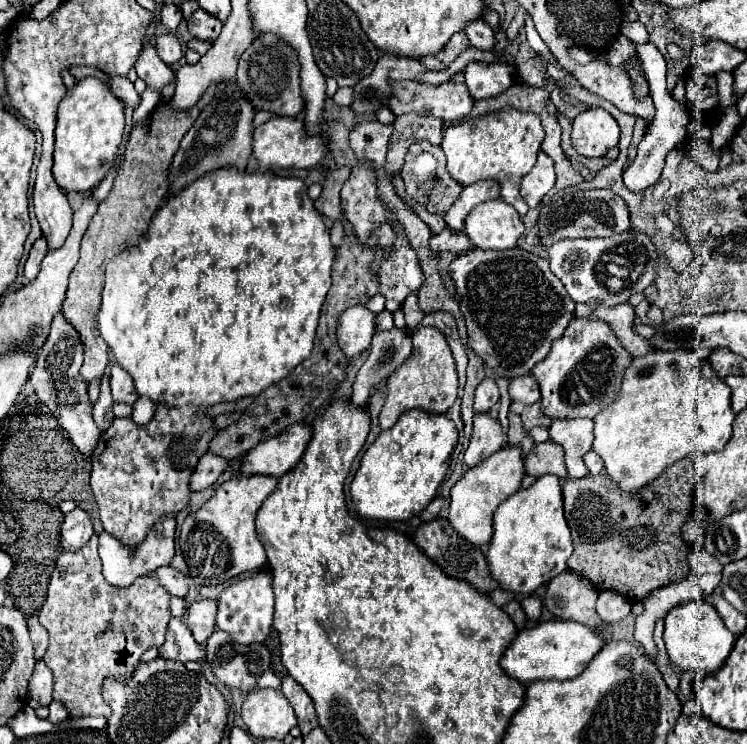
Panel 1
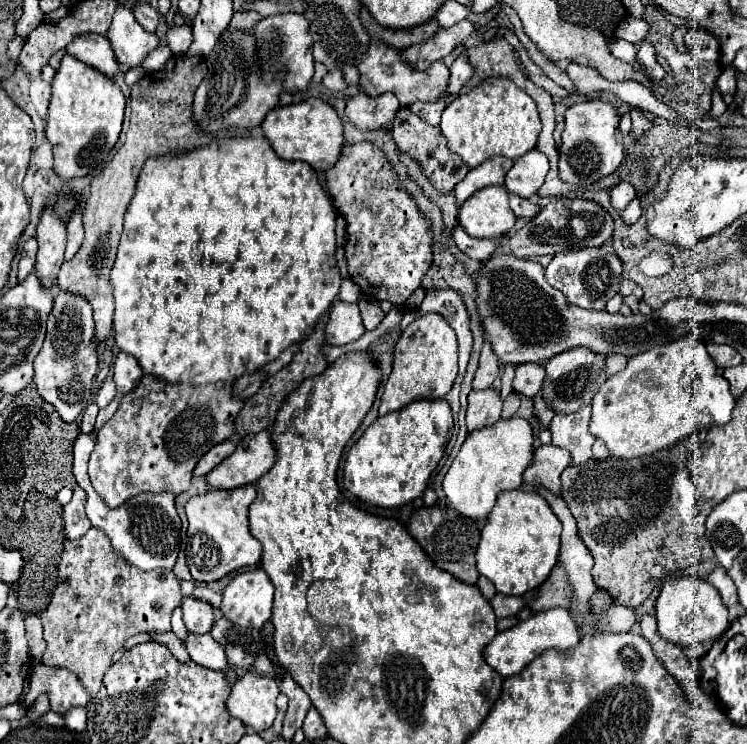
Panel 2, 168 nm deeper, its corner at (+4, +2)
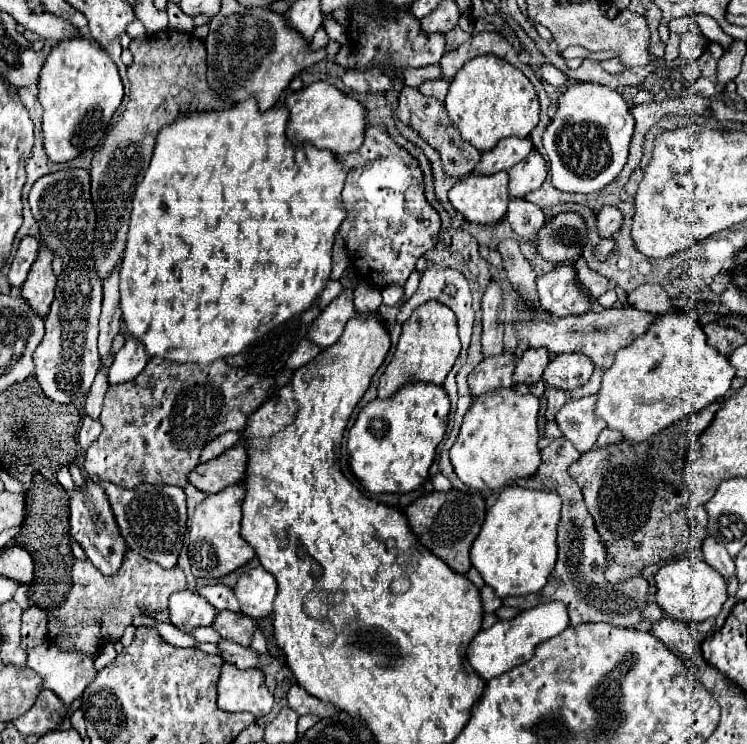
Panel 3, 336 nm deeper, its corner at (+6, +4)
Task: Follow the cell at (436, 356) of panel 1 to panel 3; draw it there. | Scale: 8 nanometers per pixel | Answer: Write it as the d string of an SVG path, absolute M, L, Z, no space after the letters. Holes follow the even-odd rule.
M429 300L421 304L403 324L397 350L379 378L379 392L377 392L379 398L389 398L407 382L443 384L457 356L459 356L459 334L457 334L455 312L437 300Z

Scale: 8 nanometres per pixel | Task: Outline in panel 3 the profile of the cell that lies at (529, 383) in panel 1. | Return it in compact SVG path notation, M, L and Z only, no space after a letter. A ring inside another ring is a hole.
M529 348L523 352L521 362L517 364L513 380L517 384L531 386L541 378L547 364L549 364L549 352L545 352L545 348Z

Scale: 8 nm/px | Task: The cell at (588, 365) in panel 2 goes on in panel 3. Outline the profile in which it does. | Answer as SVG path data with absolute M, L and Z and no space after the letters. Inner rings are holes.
M559 354L549 362L545 370L545 382L571 392L573 388L583 386L593 370L595 364L585 354Z

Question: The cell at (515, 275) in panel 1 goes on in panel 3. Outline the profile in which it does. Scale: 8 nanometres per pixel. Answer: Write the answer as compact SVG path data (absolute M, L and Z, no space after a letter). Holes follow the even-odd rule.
M521 304L521 312L519 312L521 322L515 326L517 338L519 340L527 340L529 348L547 348L551 354L561 354L561 352L581 352L587 354L597 368L601 370L609 370L613 360L615 360L615 352L619 348L629 346L637 336L641 336L647 326L655 320L655 314L649 312L639 312L635 308L609 308L609 310L601 310L601 312L593 312L589 310L587 314L581 316L565 316L565 318L551 318L547 312L543 310L527 310Z

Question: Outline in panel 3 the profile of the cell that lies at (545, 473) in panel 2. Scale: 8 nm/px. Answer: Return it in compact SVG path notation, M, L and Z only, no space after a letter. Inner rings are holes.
M559 438L549 442L541 450L541 464L537 472L527 478L525 482L517 482L523 488L533 488L533 490L555 490L563 502L561 506L561 520L557 524L557 546L559 546L559 556L557 564L549 576L547 586L541 592L527 594L527 596L513 596L505 598L503 606L513 606L517 610L527 610L543 602L553 602L559 600L567 606L569 612L569 622L581 624L581 622L607 622L613 626L621 628L635 628L641 624L643 618L643 608L651 600L649 592L649 582L643 574L629 576L625 582L611 584L605 580L603 572L609 566L609 556L605 550L605 544L601 542L601 536L595 528L593 516L589 514L581 488L575 484L575 480L567 474L567 468L579 458L581 454L569 444L569 440Z

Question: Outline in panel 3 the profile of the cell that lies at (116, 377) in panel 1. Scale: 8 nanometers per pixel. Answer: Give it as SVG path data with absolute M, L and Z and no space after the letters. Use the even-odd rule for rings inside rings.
M129 336L125 346L115 354L115 362L109 368L109 382L119 384L125 380L133 380L133 376L137 376L145 368L147 358L149 356L145 352L145 346Z

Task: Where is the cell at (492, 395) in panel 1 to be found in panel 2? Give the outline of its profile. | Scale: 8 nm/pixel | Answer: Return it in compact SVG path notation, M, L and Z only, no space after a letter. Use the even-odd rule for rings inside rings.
M485 342L483 350L481 350L481 358L479 358L479 368L473 378L473 390L491 388L491 384L495 382L497 376L499 376L499 360L495 358L491 346L487 346L487 342Z

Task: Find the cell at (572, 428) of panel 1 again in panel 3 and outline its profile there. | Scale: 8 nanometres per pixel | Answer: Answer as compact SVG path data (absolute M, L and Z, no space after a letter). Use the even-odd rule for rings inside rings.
M597 396L569 400L557 414L559 428L581 454L595 446L599 432L607 426L605 420L595 416L595 402Z

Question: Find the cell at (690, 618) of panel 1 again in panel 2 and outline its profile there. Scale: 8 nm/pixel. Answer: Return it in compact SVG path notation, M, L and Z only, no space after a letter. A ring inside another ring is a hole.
M675 576L663 582L661 594L657 598L655 606L659 634L663 640L681 646L683 650L695 646L695 644L715 644L721 640L721 636L729 628L727 620L727 608L719 600L719 592L707 584L703 578L685 578Z

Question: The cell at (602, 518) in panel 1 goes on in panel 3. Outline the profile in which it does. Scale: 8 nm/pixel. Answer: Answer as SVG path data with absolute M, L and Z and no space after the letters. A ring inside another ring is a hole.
M705 410L689 414L645 442L631 444L621 440L605 448L589 450L569 466L569 476L583 490L585 504L593 514L603 544L607 546L611 566L605 570L605 578L611 584L623 582L649 564L667 562L681 558L687 552L695 552L691 526L685 516L689 492L683 482L683 466L689 446L713 418L703 412Z

